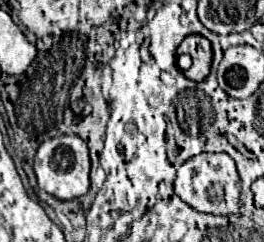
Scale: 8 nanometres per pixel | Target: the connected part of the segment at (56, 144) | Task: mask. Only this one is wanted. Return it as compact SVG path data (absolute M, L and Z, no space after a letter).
M58 135L46 139L36 151L34 173L38 177L38 187L56 199L76 199L90 189L90 155L88 145L78 135Z

